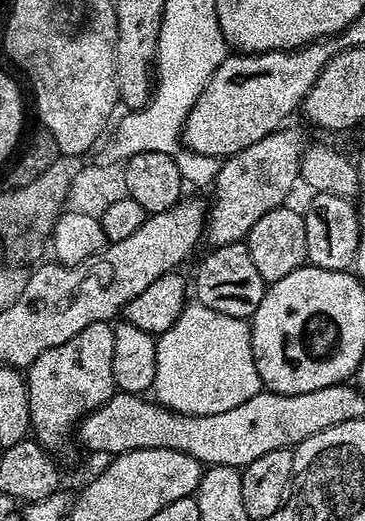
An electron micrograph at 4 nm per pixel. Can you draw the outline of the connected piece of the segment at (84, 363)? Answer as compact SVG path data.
M97 320L88 326L79 327L73 340L65 340L65 344L57 344L57 348L49 348L49 352L41 352L33 364L26 367L25 377L29 392L29 416L34 441L40 442L52 452L58 452L67 441L72 441L73 431L87 414L91 414L100 406L104 406L117 387L113 380L113 326L110 321Z

